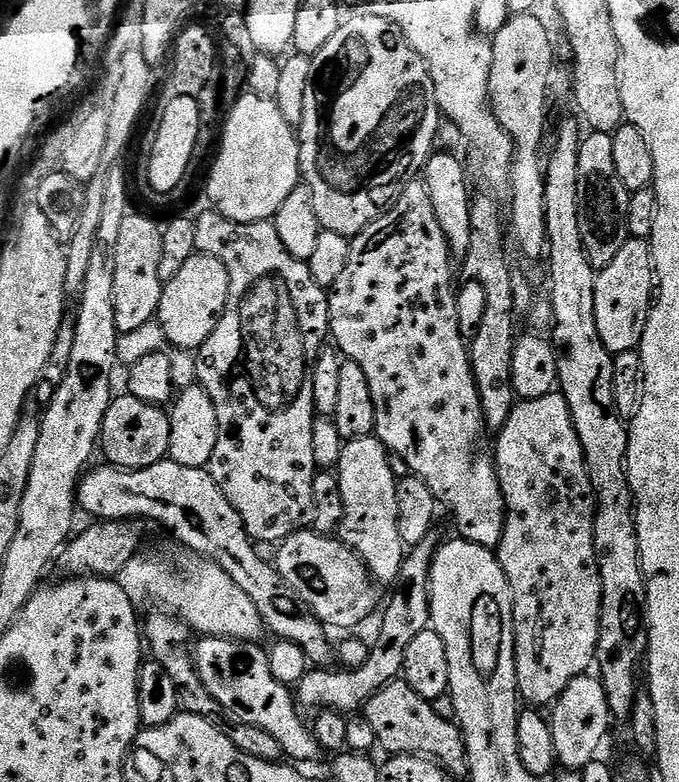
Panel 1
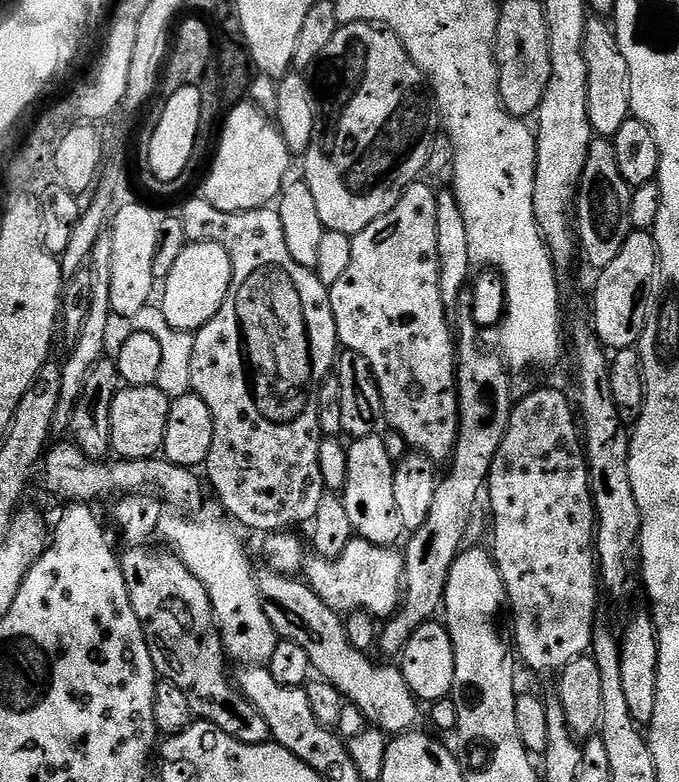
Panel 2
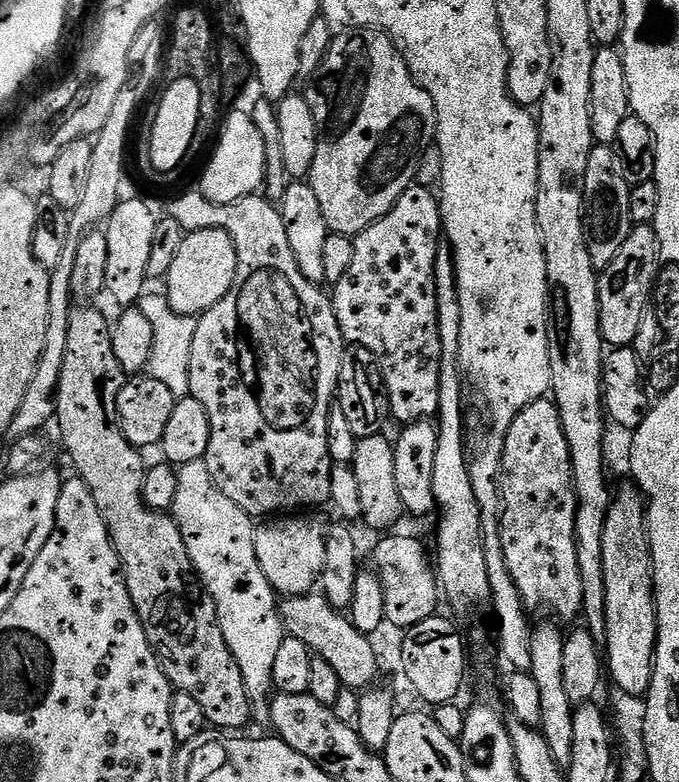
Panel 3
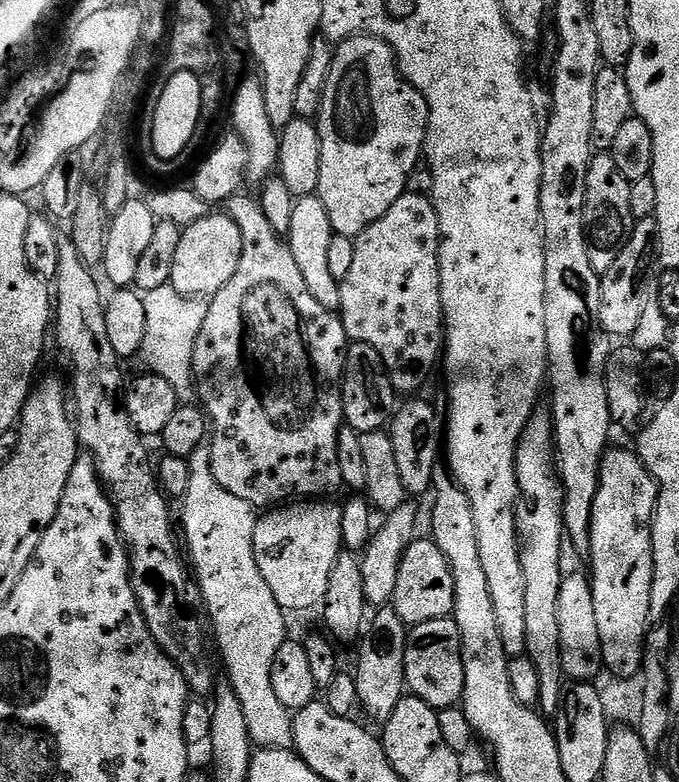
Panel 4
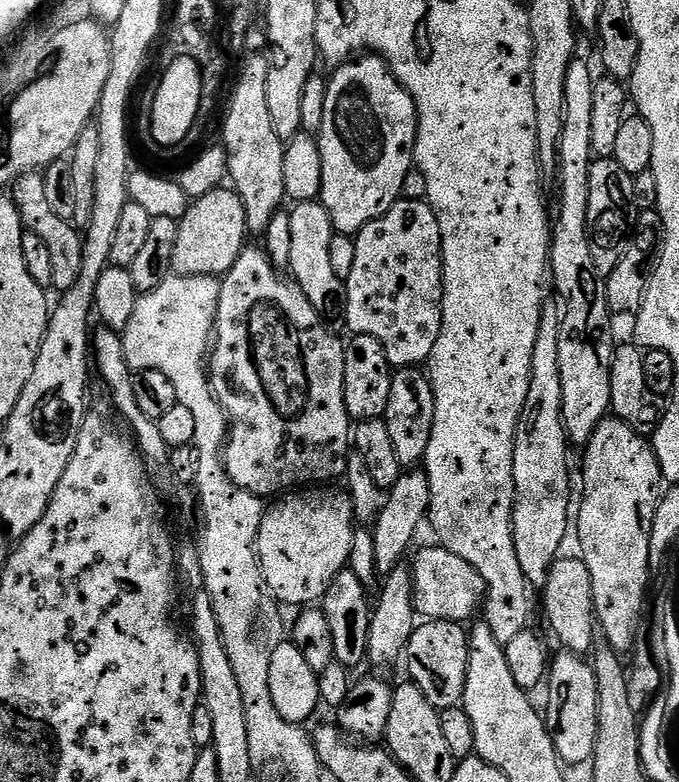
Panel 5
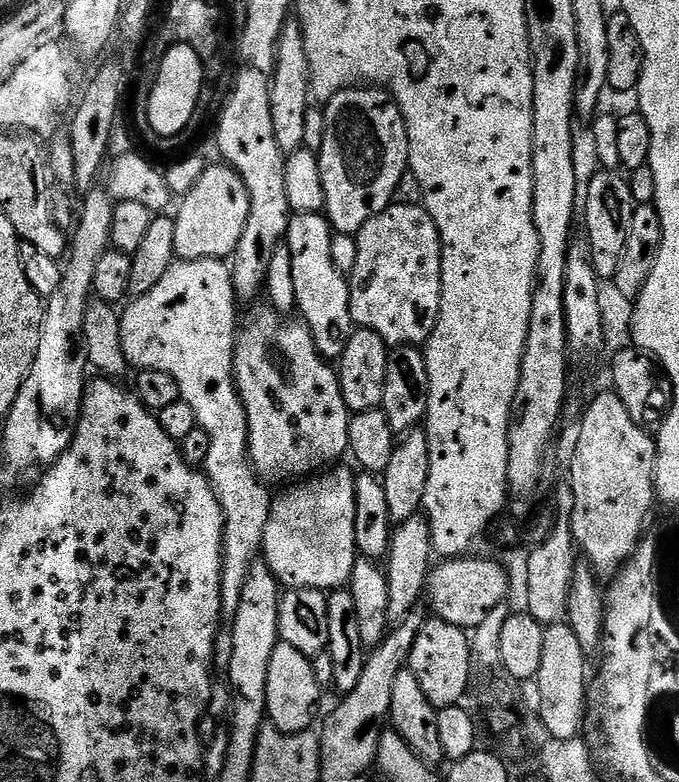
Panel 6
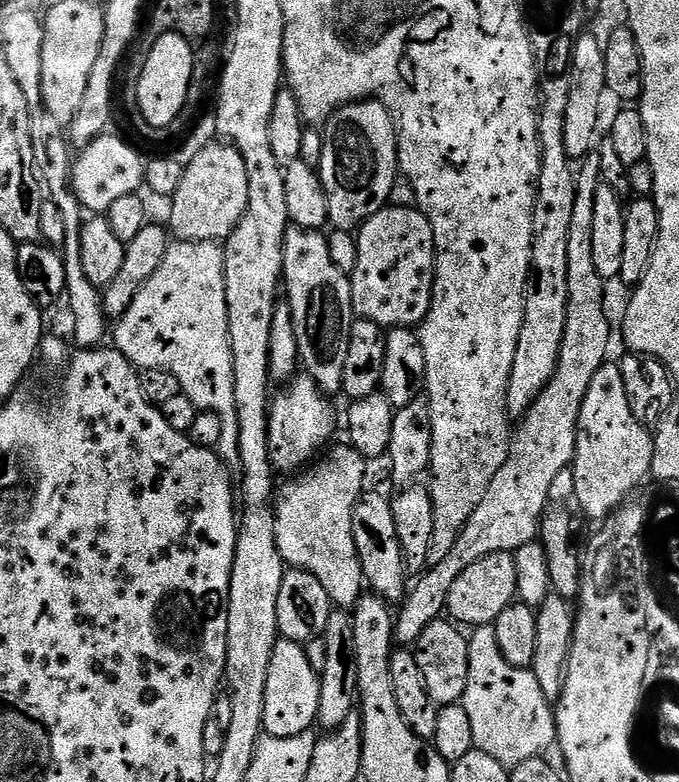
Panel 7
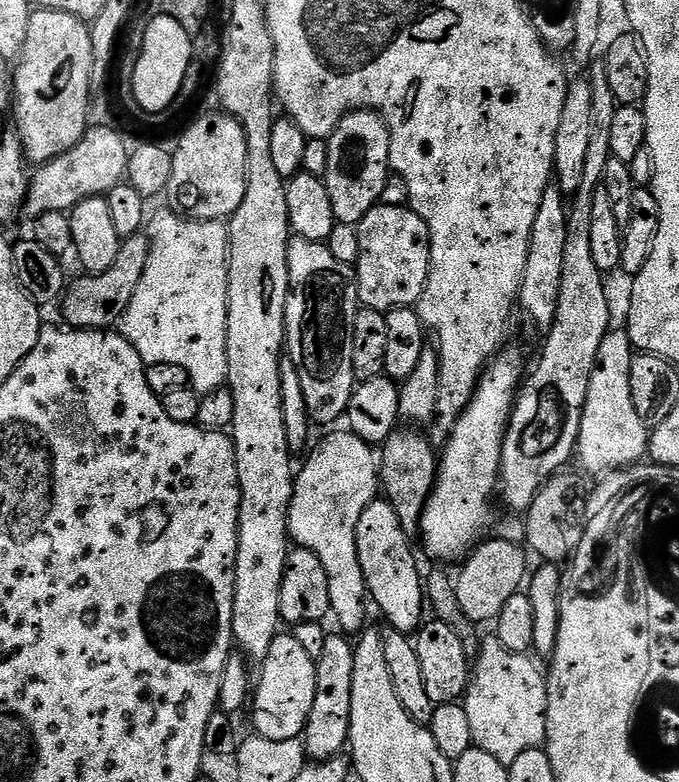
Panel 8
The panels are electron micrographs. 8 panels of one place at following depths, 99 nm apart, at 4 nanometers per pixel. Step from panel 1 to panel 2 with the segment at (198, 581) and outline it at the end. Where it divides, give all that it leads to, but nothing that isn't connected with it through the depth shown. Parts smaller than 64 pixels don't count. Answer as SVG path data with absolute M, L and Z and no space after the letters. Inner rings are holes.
M184 514L172 515L160 523L159 539L164 539L168 543L165 545L188 567L190 574L206 586L225 653L231 659L233 656L240 666L267 666L270 658L274 658L274 650L281 639L270 618L266 618L266 610L262 610L262 598L256 585L257 573L252 572L248 552L235 532L237 529L227 519L192 520L196 518Z

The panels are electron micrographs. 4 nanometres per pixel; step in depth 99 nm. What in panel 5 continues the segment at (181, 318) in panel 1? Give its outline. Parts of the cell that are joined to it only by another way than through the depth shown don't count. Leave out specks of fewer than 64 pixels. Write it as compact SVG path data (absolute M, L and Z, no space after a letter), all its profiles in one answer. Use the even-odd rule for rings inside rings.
M221 186L202 198L192 200L187 214L179 220L178 242L174 246L173 269L182 276L223 277L224 273L235 269L241 259L240 251L244 248L244 236L249 235L246 222L246 210L242 206L238 193L228 186Z

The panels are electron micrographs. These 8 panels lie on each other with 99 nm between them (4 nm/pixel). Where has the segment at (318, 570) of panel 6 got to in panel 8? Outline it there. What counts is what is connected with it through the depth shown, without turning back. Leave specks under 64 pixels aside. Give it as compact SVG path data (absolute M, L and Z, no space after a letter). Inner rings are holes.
M350 430L344 432L332 432L316 449L311 449L312 457L304 464L304 469L297 471L294 476L294 487L292 489L292 501L290 502L290 510L288 511L288 534L289 537L299 547L308 548L318 556L318 562L322 562L322 570L326 570L326 582L330 582L330 606L332 607L331 615L336 616L336 620L340 623L339 631L344 634L359 634L369 627L368 608L370 612L370 597L364 587L364 579L362 578L362 566L358 566L358 546L356 545L356 527L358 526L358 518L362 518L362 510L366 510L366 506L370 506L372 500L378 496L378 460L374 455L373 449L362 438L355 436Z

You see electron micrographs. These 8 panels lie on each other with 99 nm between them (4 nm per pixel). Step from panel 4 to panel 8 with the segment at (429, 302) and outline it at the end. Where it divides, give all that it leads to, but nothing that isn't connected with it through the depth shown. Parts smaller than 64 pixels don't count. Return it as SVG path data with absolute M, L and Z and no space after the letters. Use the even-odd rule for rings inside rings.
M379 203L355 225L358 258L354 265L356 289L363 307L379 312L411 308L422 298L430 270L430 230L417 212L408 206Z

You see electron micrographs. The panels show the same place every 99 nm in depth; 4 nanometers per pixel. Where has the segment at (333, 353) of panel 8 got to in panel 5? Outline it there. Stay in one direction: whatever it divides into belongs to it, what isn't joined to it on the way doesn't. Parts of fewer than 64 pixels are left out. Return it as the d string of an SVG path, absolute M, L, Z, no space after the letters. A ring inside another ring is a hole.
M319 199L301 200L293 208L296 209L288 212L291 235L288 268L291 279L296 281L302 294L306 294L306 298L310 298L310 306L314 306L314 310L318 310L320 316L325 318L343 317L346 284L345 281L338 278L338 274L334 274L334 265L330 262L330 242L334 235L330 214Z

